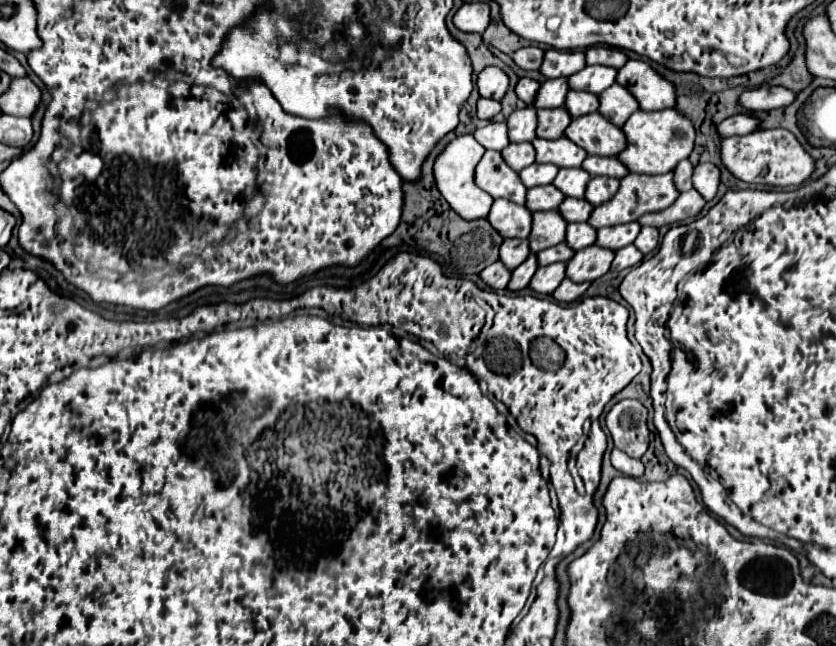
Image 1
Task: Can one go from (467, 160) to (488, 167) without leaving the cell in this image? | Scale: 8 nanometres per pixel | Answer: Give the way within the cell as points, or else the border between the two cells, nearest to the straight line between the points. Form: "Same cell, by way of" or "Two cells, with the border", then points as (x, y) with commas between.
Two cells, with the border (487, 150), (476, 167), (475, 180), (476, 185), (486, 193), (490, 193), (495, 200)

